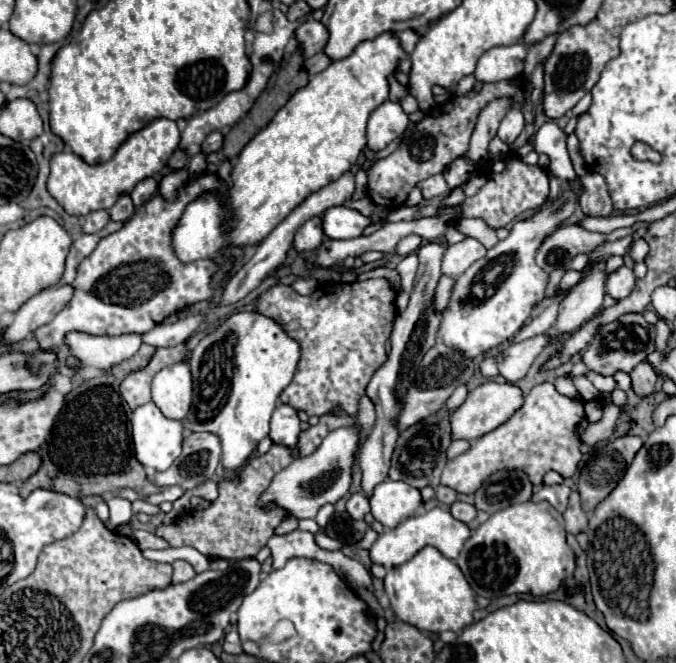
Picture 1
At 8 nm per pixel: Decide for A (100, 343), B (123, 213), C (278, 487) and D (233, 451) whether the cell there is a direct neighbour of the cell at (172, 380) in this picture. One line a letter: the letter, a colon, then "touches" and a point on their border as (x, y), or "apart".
A: apart
B: apart
C: apart
D: touches (192, 391)

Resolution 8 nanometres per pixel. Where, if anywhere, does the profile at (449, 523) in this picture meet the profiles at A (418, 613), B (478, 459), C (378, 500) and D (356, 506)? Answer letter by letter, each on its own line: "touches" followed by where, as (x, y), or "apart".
A: touches (418, 551)
B: apart
C: touches (403, 520)
D: apart

